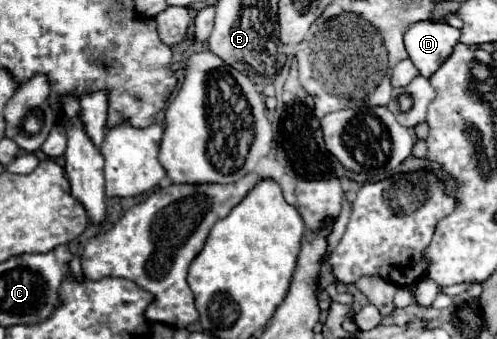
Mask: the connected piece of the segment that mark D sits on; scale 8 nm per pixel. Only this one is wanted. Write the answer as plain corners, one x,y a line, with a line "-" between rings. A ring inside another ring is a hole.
418,21
404,33
408,57
424,77
432,77
438,71
456,43
460,43
460,31
448,23

